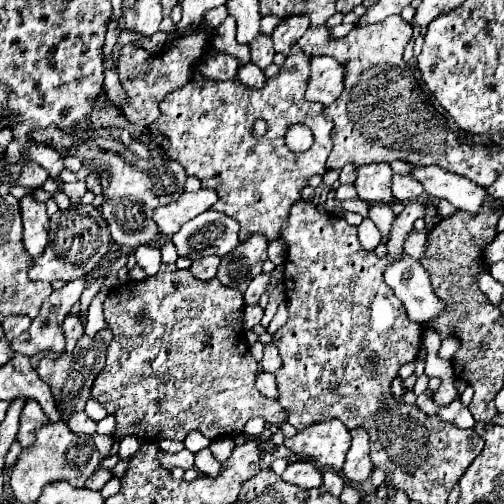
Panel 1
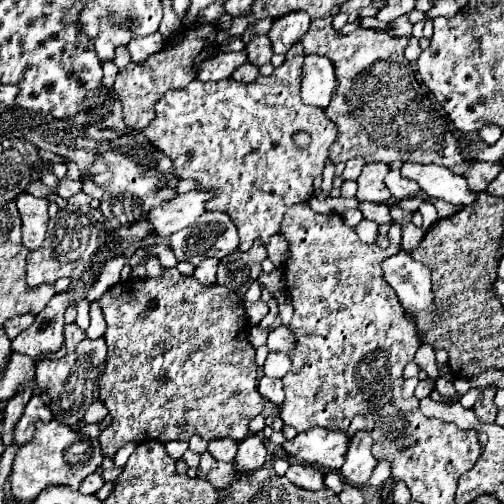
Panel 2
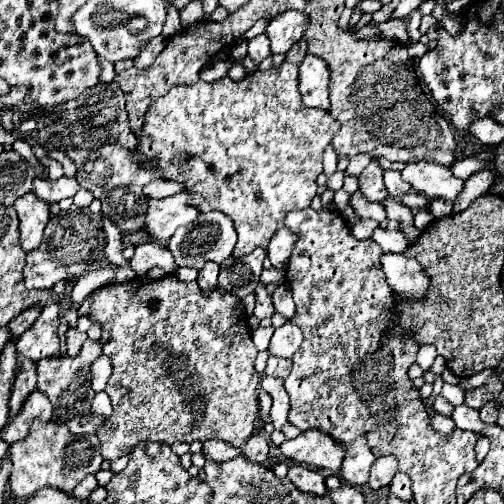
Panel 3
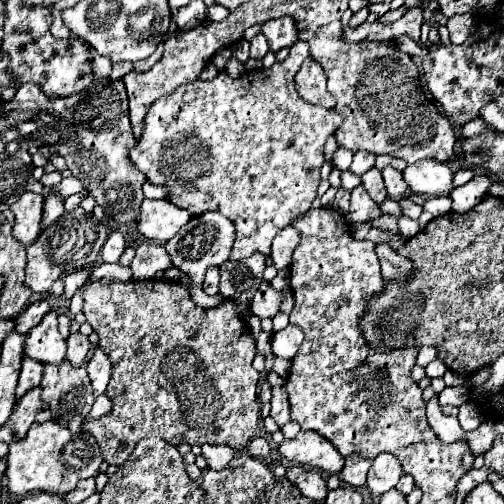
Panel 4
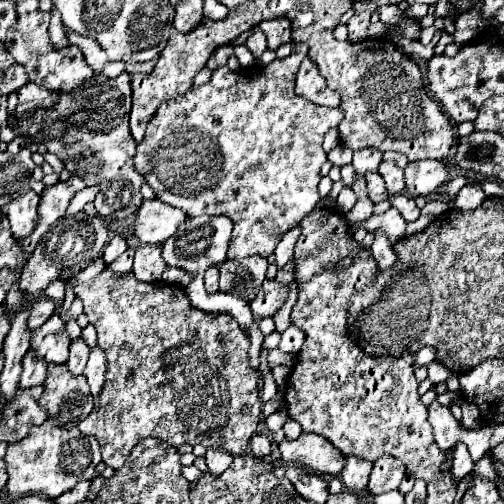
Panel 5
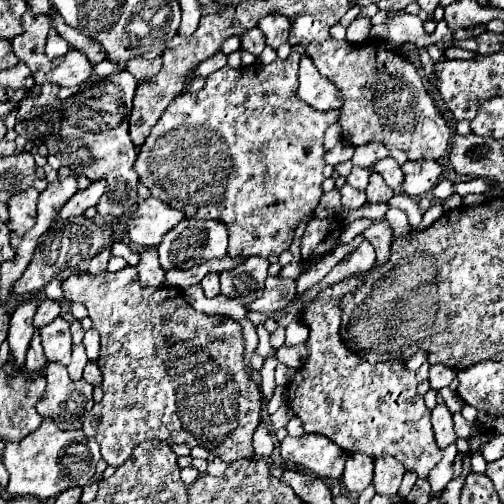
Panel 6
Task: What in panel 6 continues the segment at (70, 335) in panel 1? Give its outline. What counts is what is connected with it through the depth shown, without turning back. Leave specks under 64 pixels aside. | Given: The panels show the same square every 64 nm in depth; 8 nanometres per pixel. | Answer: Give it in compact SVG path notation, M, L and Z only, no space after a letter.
M74 346L72 350L72 362L68 366L68 372L70 372L70 378L76 382L76 380L82 380L82 370L84 366L88 364L88 358L86 358L86 352L84 352L84 346Z

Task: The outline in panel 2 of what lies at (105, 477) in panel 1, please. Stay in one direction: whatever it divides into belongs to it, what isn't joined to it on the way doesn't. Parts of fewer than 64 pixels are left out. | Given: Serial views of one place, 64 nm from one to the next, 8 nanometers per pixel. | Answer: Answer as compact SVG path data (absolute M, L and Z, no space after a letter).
M94 472L92 476L88 476L86 480L84 480L84 484L80 484L80 492L82 494L94 494L98 488L102 488L102 484L104 484L104 480L102 480L102 476L98 474L98 472Z

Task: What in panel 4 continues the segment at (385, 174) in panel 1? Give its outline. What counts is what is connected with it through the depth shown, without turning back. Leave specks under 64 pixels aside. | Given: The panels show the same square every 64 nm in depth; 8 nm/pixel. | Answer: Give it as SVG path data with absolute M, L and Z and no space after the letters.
M378 168L368 170L368 172L362 176L362 182L364 182L366 192L370 194L370 198L372 198L376 204L382 204L382 202L388 198L388 192L386 192L386 186L384 186L384 180L382 180L382 174L380 174Z

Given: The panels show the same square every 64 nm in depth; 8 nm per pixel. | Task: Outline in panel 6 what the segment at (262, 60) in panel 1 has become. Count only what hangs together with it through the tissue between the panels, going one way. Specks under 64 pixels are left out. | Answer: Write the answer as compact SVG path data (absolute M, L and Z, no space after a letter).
M250 28L242 36L242 42L240 42L240 50L248 50L254 56L258 56L264 50L264 46L266 42L264 42L264 34L260 32L260 28Z

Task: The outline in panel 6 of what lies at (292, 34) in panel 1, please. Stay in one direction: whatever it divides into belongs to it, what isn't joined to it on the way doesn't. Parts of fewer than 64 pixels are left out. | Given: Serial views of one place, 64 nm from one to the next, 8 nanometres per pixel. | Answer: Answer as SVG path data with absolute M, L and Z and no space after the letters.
M270 14L270 16L262 18L258 26L266 36L266 44L272 48L278 48L280 44L284 44L288 40L290 20L284 14Z

